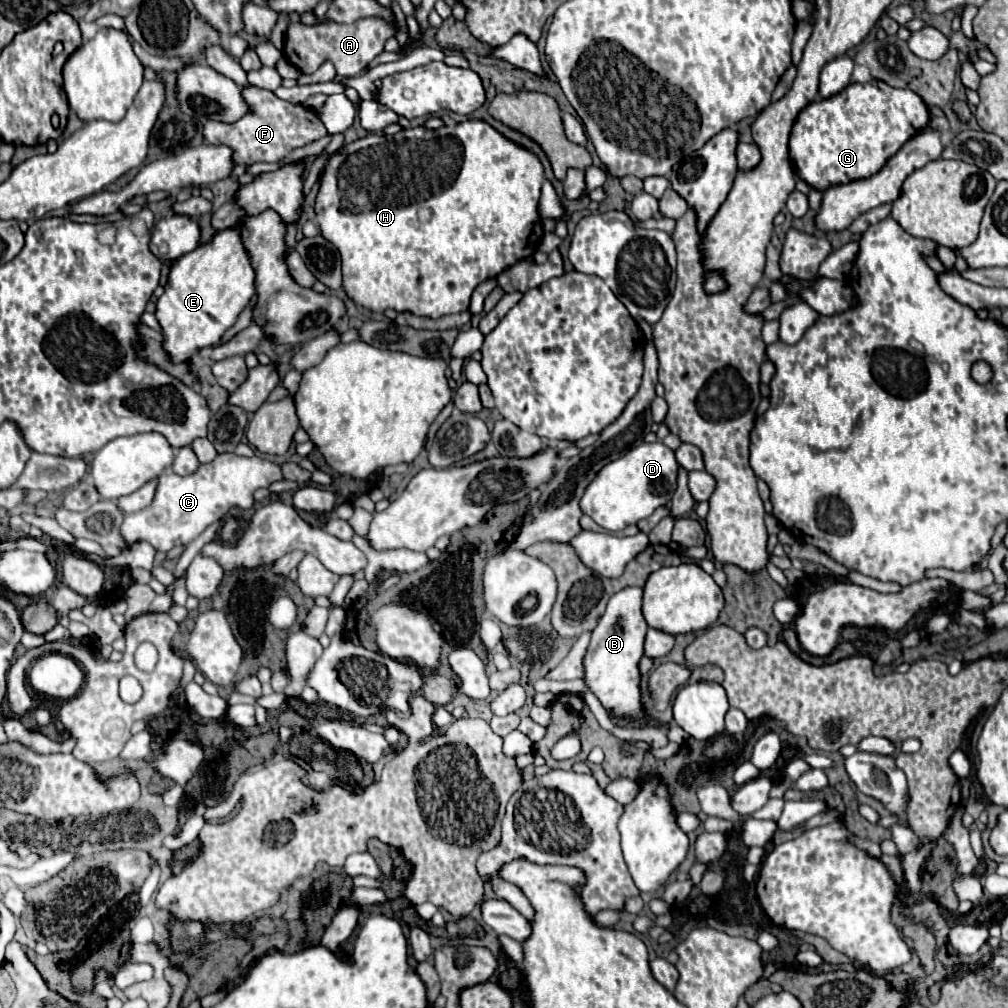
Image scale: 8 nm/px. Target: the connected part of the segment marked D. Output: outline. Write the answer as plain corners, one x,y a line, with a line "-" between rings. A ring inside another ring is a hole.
661,441
641,443
597,473
581,499
581,511
609,531
625,529
627,525
649,517
657,507
671,501
677,485
677,469
679,465
673,449

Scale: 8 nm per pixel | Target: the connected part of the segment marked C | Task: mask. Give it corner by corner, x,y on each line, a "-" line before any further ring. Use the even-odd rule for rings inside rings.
235,453
217,455
211,463
201,465
193,475
181,477
173,471
165,471
159,477
153,503
143,511
125,515
121,535
127,543
147,541
157,551
169,551
175,545
187,545
209,525
223,519
233,507
251,509
253,493
259,487
269,487
269,483
279,479
283,479
283,475
277,463
263,457
239,457

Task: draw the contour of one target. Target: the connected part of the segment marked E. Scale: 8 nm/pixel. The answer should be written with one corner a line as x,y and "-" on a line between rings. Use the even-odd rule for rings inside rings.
233,229
219,231
211,243
205,243
175,261
165,293
159,297
155,309
163,335
161,347
171,363
189,363
201,349
215,345
237,321
253,295
255,273
245,255
241,237

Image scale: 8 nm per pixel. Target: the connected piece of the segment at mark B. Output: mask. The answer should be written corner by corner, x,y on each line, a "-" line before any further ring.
629,587
615,593
599,625
593,629
591,645
585,655
585,685
599,697
605,709
623,717
645,717
641,711
639,693
639,659
643,657
643,641
647,633
647,623
641,615
641,587

